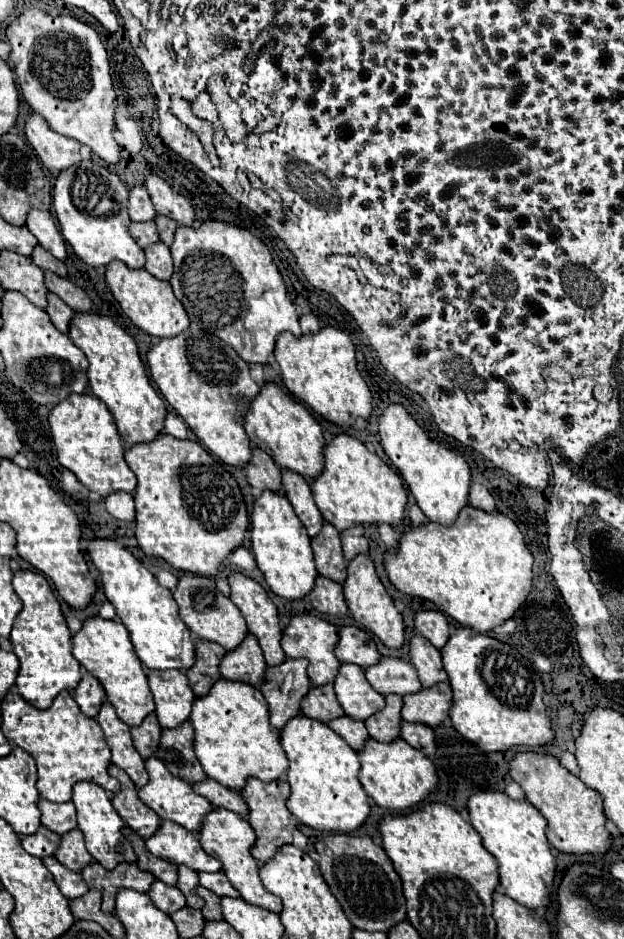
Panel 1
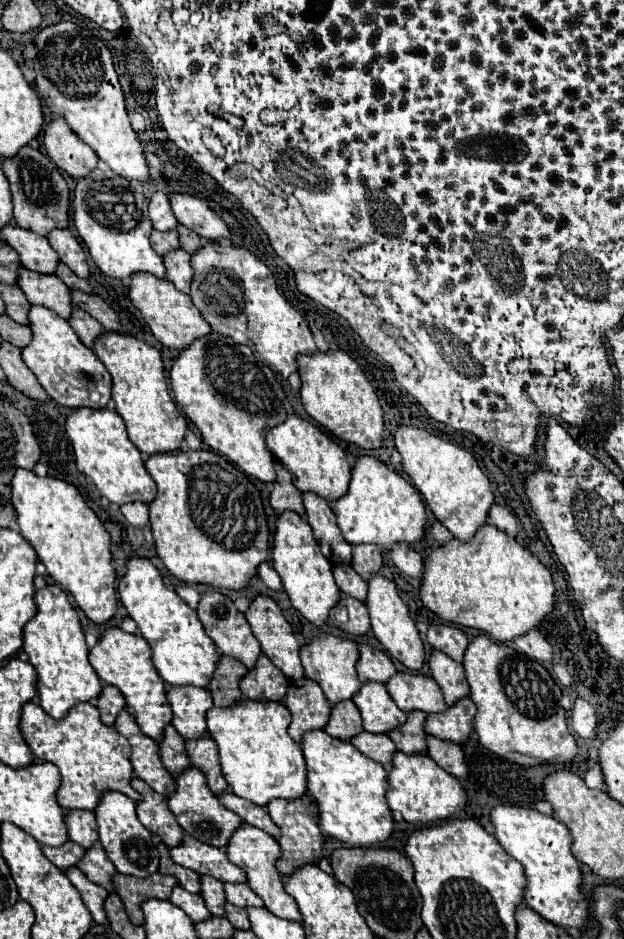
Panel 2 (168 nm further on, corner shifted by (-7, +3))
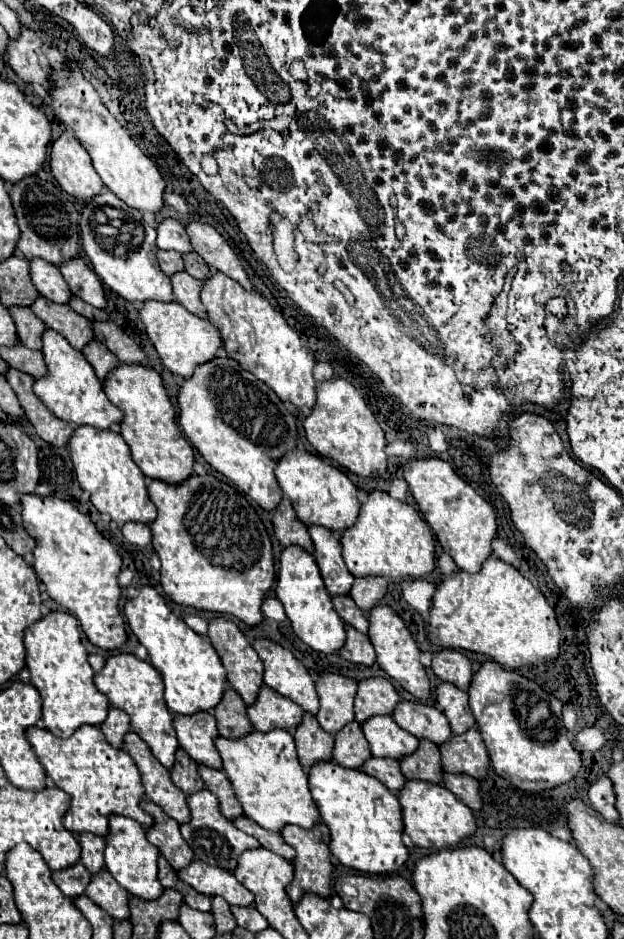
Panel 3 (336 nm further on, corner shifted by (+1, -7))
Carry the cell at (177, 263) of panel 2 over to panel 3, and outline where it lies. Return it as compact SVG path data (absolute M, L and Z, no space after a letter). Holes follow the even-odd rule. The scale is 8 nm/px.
M179 272L179 274L173 274L169 278L171 278L175 302L179 302L183 308L187 308L189 312L193 312L195 316L205 318L205 308L201 306L201 300L199 300L201 280L189 276L187 272Z

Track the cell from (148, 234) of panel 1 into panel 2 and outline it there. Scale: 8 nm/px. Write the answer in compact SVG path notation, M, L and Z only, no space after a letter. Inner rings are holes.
M169 230L169 232L151 232L151 246L159 256L165 256L167 252L173 252L179 248L179 236L177 230Z

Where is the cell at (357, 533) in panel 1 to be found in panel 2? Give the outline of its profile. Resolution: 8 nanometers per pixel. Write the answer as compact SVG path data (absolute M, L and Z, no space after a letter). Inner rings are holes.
M359 544L353 546L353 570L365 580L377 574L383 566L383 550L377 544Z

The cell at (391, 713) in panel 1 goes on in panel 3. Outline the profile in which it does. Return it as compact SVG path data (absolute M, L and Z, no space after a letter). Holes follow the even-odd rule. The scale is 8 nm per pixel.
M421 738L419 746L413 754L407 754L399 760L401 772L405 778L415 780L427 780L441 784L441 760L439 760L439 748L433 746L433 742Z

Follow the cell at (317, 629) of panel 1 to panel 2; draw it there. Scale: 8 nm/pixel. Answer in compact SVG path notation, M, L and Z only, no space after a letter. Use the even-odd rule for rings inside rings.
M323 636L313 640L311 644L301 648L301 662L305 668L305 676L317 682L329 700L329 704L339 704L341 700L351 700L355 692L363 686L357 678L357 660L359 660L359 648L353 640L343 640L337 636Z

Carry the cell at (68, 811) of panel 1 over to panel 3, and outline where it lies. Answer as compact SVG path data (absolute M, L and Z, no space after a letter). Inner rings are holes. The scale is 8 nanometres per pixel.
M81 832L77 840L81 844L81 862L87 866L87 870L91 870L91 874L97 874L97 870L101 870L103 866L103 850L105 850L103 838L97 834Z

